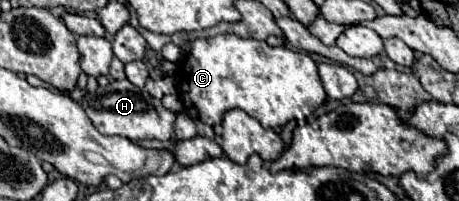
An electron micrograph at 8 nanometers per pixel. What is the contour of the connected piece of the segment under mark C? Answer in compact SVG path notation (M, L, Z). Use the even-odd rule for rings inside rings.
M223 33L211 39L195 39L191 43L191 51L179 65L179 77L181 81L177 87L185 113L191 119L199 119L211 127L221 123L225 111L243 109L247 115L255 117L265 129L273 129L294 119L305 119L327 99L317 73L317 63L305 51L293 51L289 47L271 47L267 45L267 41L241 39L231 33Z

